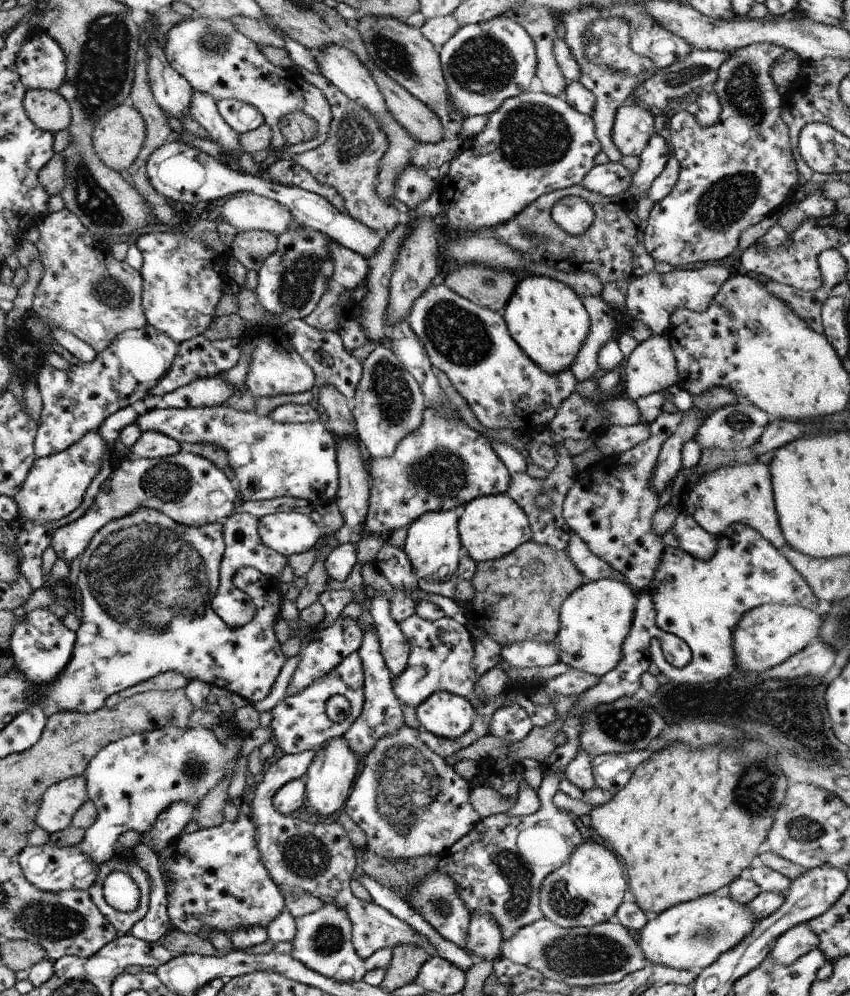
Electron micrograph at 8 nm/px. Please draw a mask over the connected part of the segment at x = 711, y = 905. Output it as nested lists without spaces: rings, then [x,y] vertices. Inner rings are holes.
[[[725,886],[714,894],[676,904],[647,922],[636,935],[648,964],[676,970],[702,970],[716,962],[718,956],[734,948],[742,938],[746,938],[758,918],[745,904],[732,900],[728,890],[730,888]]]

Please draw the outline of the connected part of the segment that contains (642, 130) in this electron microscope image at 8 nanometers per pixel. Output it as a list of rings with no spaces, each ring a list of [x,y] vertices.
[[[633,101],[618,107],[612,126],[612,142],[621,156],[640,156],[648,140],[656,136],[652,116]]]

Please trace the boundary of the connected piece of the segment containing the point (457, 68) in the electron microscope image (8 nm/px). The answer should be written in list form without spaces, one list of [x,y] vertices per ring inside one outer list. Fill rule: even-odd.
[[[509,14],[498,15],[486,20],[486,22],[460,27],[458,32],[442,46],[439,53],[442,74],[448,84],[448,94],[454,102],[454,108],[464,118],[492,114],[500,108],[506,98],[518,96],[518,94],[528,91],[530,80],[537,73],[535,42],[530,38],[526,29],[522,28],[521,24],[514,22],[514,17]]]

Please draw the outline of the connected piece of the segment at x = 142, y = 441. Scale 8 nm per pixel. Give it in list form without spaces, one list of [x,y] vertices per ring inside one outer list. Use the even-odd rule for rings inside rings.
[[[143,432],[138,440],[131,446],[132,457],[143,459],[158,459],[181,451],[180,443],[159,432]]]

